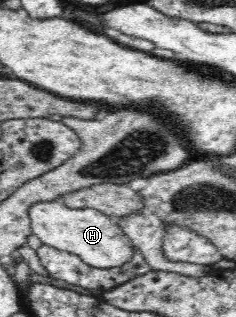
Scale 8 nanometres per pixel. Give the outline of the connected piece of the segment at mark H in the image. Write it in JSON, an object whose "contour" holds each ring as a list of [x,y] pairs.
{"contour":[[[61,200],[31,204],[28,208],[31,234],[51,246],[79,256],[94,268],[114,268],[128,262],[136,250],[112,217],[94,208],[70,208]]]}

